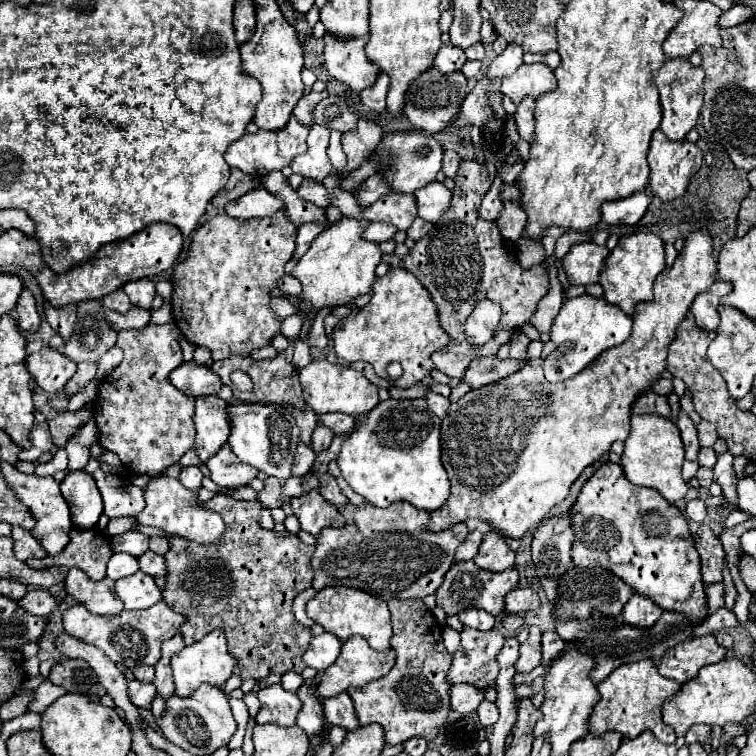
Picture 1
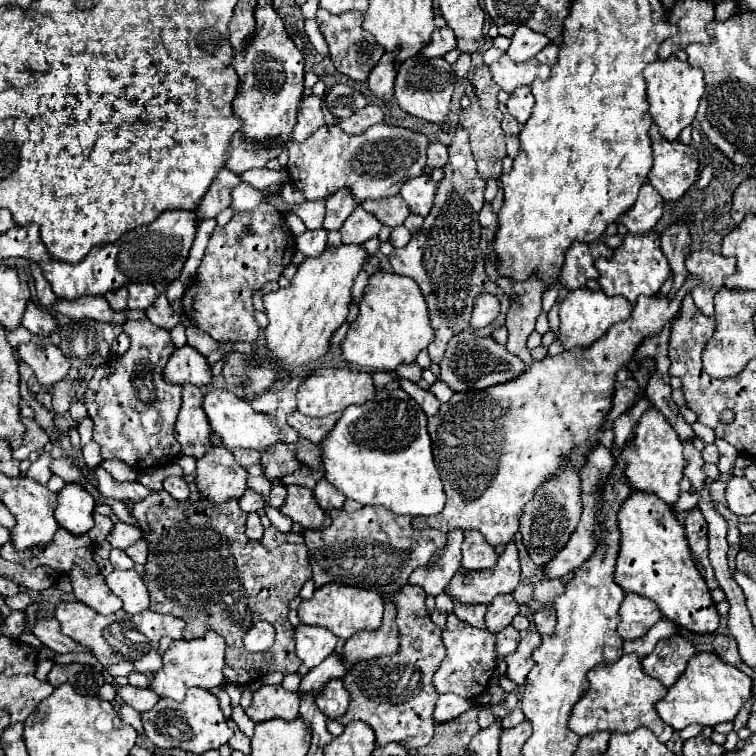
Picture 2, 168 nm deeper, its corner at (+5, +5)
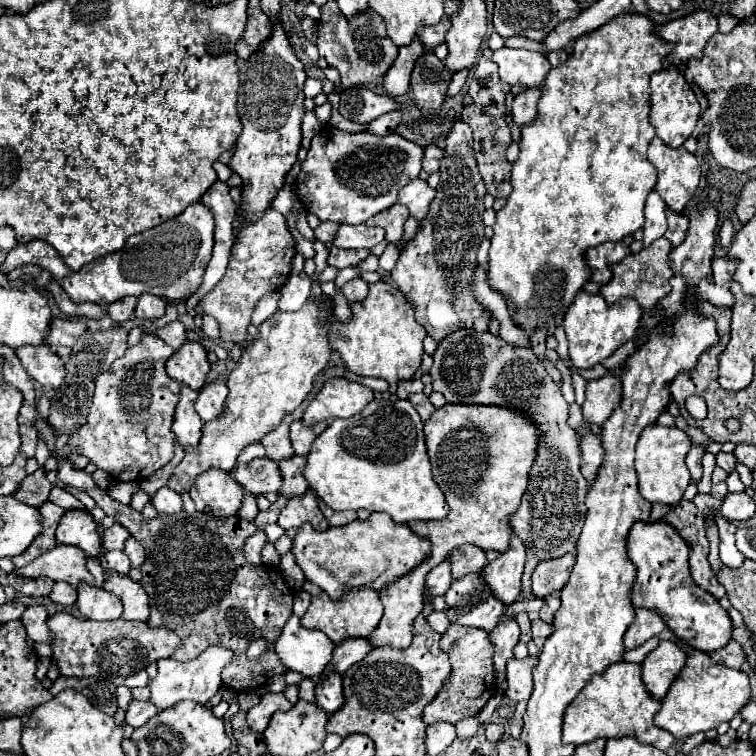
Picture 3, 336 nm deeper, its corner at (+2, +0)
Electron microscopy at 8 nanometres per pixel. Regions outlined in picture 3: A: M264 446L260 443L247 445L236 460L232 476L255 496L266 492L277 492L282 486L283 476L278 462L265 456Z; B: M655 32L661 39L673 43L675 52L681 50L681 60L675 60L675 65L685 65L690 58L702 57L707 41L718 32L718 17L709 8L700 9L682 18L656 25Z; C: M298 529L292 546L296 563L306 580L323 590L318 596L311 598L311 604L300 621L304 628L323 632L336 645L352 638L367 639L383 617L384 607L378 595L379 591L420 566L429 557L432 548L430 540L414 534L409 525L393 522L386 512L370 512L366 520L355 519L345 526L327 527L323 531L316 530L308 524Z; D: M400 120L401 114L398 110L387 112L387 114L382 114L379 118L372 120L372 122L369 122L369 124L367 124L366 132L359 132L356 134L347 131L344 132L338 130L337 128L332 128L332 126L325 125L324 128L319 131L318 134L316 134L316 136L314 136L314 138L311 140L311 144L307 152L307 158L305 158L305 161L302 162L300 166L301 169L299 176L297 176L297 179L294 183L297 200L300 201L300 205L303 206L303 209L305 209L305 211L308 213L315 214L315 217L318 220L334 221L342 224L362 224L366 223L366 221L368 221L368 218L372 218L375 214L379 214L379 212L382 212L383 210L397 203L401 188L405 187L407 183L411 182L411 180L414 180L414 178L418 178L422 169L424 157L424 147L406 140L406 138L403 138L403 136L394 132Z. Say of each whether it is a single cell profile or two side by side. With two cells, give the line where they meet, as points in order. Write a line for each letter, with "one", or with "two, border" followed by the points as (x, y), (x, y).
A: two, border (264, 456), (255, 457), (236, 466)
B: one
C: two, border (322, 592), (333, 600), (339, 598), (347, 589), (358, 587), (368, 587), (378, 592)
D: two, border (393, 131), (384, 134), (366, 132)

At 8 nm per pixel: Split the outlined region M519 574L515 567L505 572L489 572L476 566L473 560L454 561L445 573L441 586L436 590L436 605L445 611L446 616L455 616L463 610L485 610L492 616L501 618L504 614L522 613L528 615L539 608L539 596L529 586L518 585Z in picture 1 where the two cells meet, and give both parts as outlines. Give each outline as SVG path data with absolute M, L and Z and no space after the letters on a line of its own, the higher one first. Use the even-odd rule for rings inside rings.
M473 560L454 561L434 594L436 605L442 608L448 617L455 616L463 610L480 609L499 619L505 614L505 596L518 586L518 580L519 574L515 567L505 572L489 572L480 569Z
M518 585L505 596L505 614L522 613L528 615L529 610L531 610L531 614L539 608L539 604L541 604L539 600L537 592L534 592L532 588Z

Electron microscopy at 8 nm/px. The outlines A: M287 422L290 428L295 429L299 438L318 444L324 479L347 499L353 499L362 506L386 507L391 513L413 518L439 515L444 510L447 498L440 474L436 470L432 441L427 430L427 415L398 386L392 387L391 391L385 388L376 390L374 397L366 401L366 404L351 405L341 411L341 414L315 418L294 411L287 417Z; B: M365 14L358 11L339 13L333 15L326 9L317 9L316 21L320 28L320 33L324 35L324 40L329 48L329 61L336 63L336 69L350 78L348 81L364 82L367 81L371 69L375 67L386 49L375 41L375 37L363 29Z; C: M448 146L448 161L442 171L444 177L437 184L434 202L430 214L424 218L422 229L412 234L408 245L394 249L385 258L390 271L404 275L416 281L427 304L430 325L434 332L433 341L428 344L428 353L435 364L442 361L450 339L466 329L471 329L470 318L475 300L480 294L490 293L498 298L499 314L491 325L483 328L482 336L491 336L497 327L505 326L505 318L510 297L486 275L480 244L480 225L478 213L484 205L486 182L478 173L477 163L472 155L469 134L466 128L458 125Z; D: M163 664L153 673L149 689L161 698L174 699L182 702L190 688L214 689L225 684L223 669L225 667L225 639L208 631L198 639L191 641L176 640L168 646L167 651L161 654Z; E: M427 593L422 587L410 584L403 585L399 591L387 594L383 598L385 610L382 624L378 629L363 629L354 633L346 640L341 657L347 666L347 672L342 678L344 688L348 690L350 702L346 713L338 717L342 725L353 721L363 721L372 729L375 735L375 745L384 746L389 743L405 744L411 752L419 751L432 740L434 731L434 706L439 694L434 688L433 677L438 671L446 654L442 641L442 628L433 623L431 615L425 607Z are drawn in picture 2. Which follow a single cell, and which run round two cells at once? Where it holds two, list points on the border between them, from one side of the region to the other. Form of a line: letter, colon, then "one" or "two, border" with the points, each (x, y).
A: two, border (340, 414), (330, 429), (318, 444)
B: one
C: one
D: one
E: two, border (386, 597), (396, 609), (397, 650), (390, 655), (357, 661), (347, 668)

